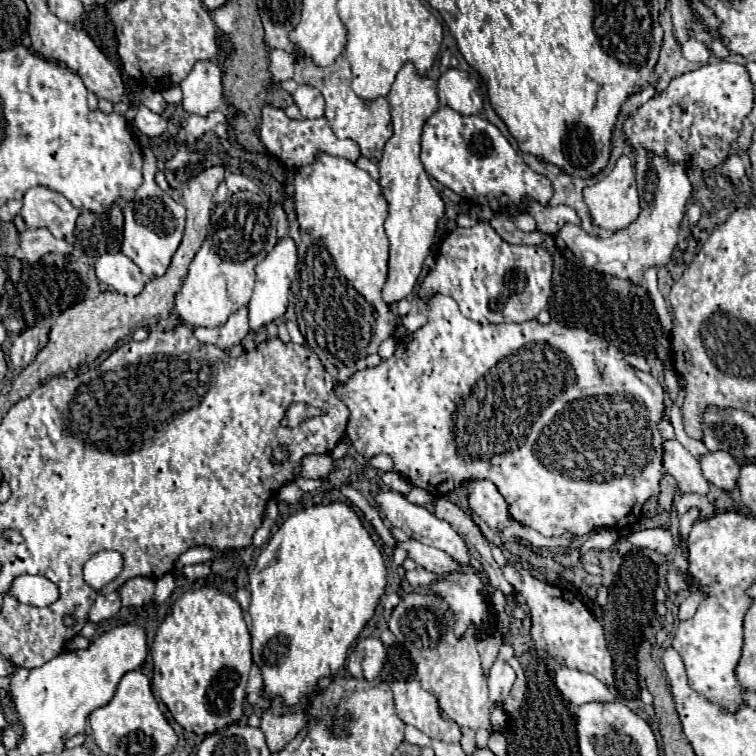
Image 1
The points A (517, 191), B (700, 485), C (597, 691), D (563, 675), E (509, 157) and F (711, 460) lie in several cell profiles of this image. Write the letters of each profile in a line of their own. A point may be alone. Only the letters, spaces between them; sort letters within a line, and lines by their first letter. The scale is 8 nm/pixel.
A E
B
C D
F

